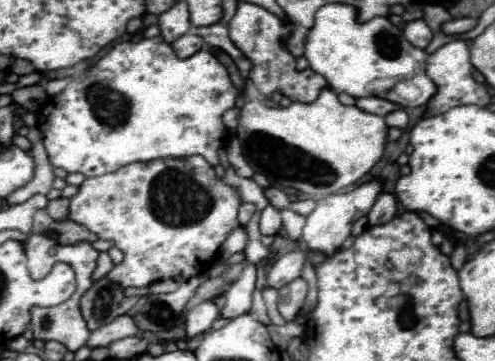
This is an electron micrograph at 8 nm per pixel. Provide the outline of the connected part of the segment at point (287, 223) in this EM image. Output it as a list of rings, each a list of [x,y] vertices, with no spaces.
[[[281,210],[281,218],[283,218],[283,228],[287,232],[287,236],[291,240],[297,240],[301,236],[301,230],[305,226],[305,216],[293,212],[293,210]]]

